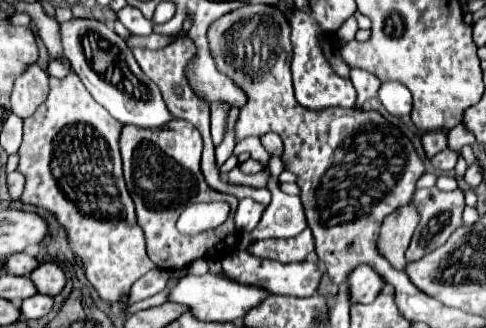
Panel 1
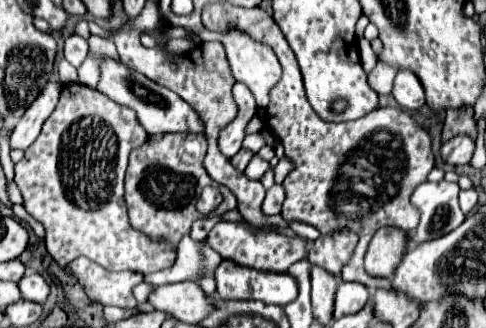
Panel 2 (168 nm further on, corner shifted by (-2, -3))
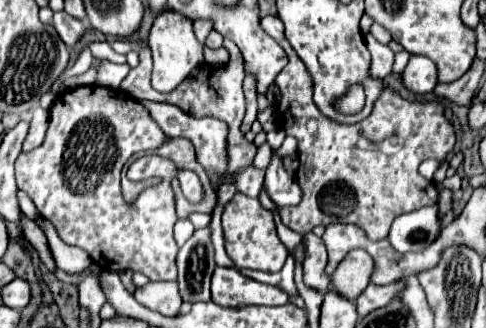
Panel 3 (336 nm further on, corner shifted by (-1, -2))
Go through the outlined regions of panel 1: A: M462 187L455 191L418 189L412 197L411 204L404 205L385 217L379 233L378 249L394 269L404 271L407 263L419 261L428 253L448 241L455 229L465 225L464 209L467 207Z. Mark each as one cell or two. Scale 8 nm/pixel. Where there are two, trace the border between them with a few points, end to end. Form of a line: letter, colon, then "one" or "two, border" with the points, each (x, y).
A: two, border (411, 204), (418, 211), (419, 221), (404, 251), (404, 258), (407, 262)

